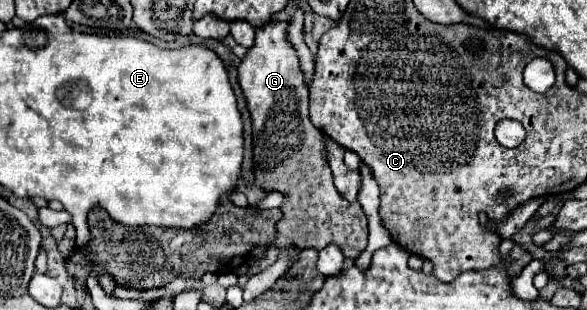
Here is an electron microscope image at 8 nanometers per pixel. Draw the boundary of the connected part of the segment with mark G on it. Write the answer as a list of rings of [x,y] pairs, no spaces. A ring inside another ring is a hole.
[[[269,22],[267,26],[259,28],[259,30],[257,30],[257,36],[255,36],[255,46],[247,52],[247,56],[243,58],[243,62],[241,62],[241,66],[239,66],[239,86],[241,86],[243,96],[245,96],[245,100],[247,100],[247,108],[249,108],[251,124],[253,124],[253,134],[251,134],[251,136],[253,136],[253,176],[255,176],[255,184],[257,184],[259,188],[263,188],[265,192],[281,192],[281,194],[285,196],[285,202],[283,202],[283,206],[281,206],[283,216],[281,216],[281,220],[277,222],[277,232],[275,232],[275,242],[273,242],[273,246],[279,248],[279,250],[289,250],[289,254],[287,254],[289,262],[297,262],[301,250],[305,250],[305,248],[315,248],[317,251],[320,251],[323,250],[327,244],[333,242],[333,244],[337,244],[337,246],[343,250],[343,254],[345,254],[347,258],[355,260],[355,258],[365,250],[365,246],[367,246],[367,218],[365,218],[365,214],[363,214],[363,210],[361,210],[361,206],[359,206],[359,202],[347,202],[347,200],[335,190],[335,186],[333,186],[333,176],[331,176],[329,164],[327,164],[327,160],[325,160],[325,138],[323,138],[321,130],[317,130],[317,128],[311,124],[311,120],[309,120],[309,90],[307,90],[307,86],[305,86],[303,72],[299,70],[299,58],[297,58],[297,54],[295,54],[295,48],[285,40],[285,30],[287,30],[287,22]]]

